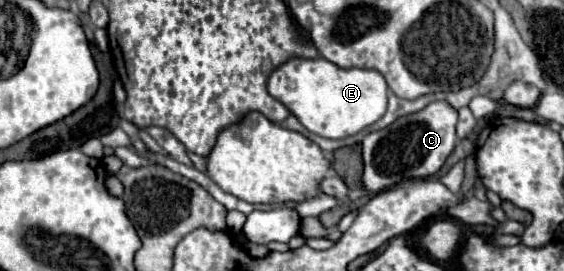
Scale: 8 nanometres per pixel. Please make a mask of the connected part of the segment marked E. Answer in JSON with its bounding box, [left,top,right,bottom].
[268,57,388,139]

